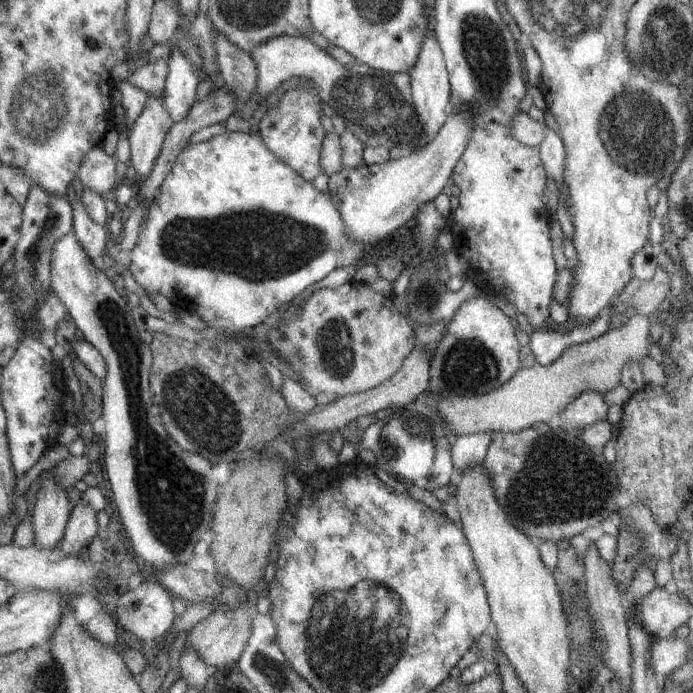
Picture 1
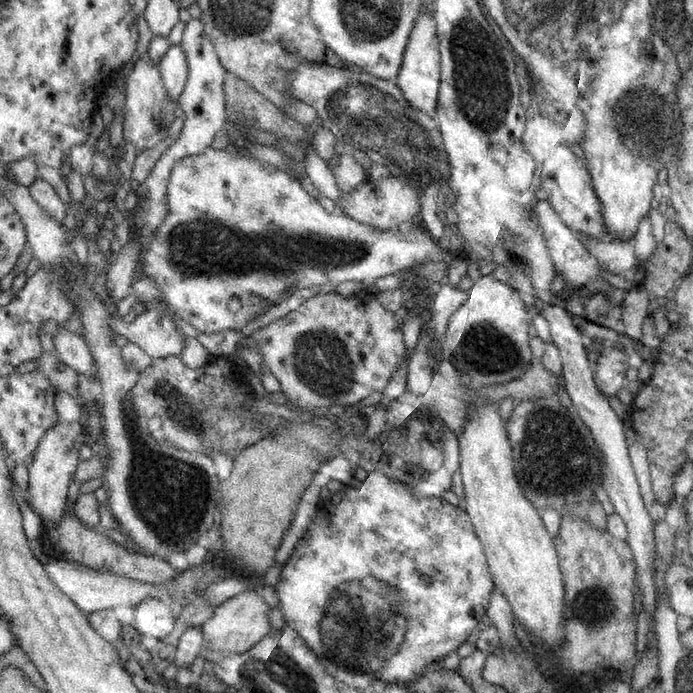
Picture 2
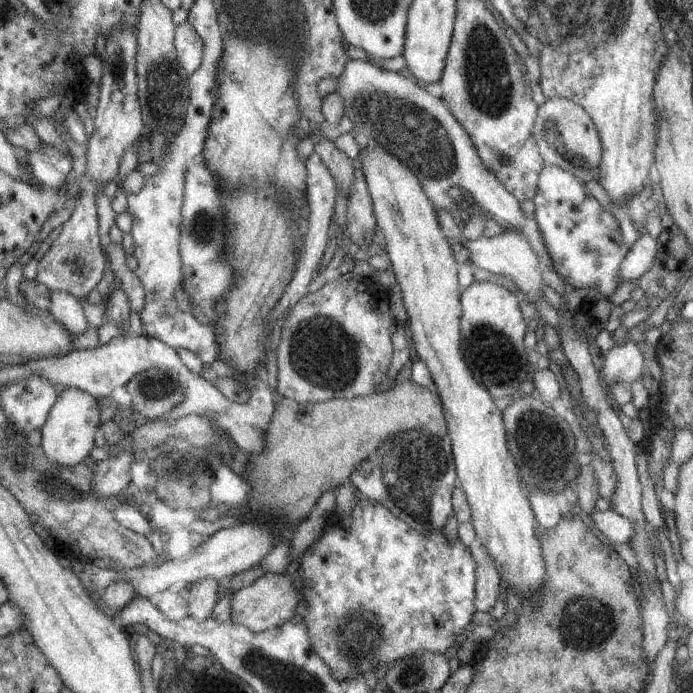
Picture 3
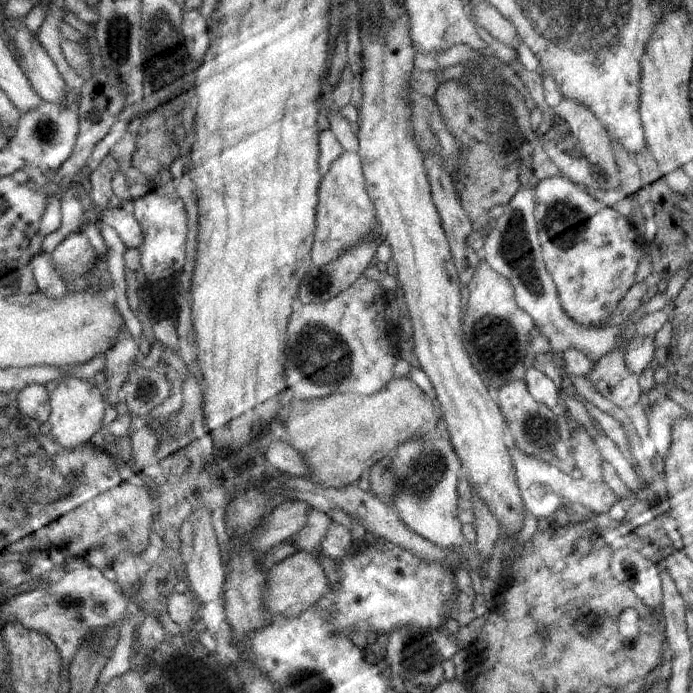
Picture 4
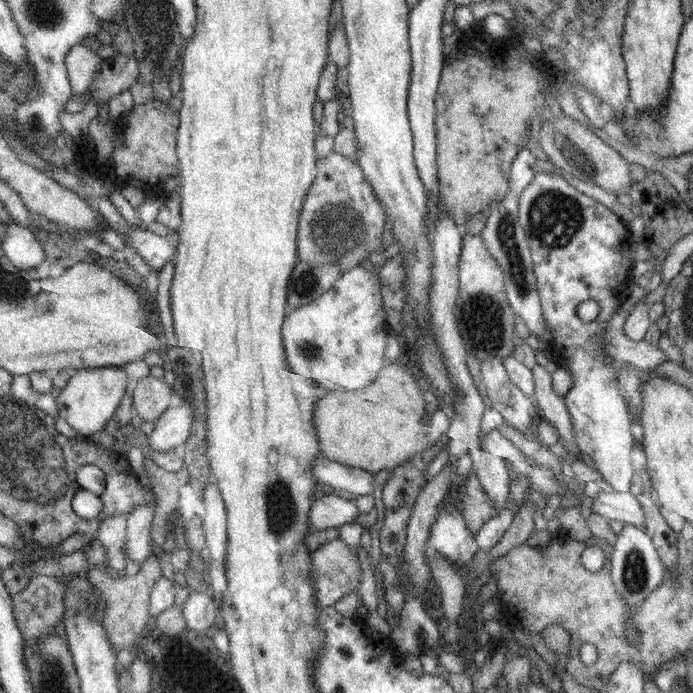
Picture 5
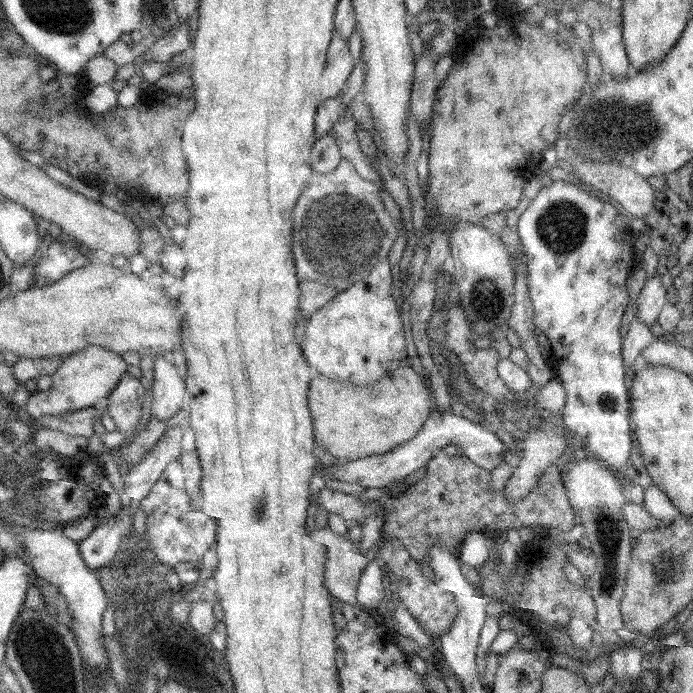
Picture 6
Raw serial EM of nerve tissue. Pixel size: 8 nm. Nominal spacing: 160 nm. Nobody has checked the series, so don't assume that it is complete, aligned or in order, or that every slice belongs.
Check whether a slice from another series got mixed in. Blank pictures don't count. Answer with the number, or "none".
none

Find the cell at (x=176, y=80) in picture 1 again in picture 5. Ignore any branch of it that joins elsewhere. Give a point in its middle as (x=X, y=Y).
(x=183, y=2)

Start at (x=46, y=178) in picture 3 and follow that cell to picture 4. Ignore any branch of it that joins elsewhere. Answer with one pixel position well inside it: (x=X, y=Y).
(x=46, y=136)

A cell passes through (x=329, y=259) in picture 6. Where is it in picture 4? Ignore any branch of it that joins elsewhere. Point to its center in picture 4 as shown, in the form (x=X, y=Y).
(x=345, y=215)

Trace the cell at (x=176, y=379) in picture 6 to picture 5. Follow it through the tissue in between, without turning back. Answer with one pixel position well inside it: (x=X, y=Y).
(x=174, y=427)

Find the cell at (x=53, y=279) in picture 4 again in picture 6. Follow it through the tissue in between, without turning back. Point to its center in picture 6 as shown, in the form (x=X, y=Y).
(x=14, y=229)

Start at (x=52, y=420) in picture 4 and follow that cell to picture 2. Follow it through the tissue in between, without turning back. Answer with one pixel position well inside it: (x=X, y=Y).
(x=57, y=458)

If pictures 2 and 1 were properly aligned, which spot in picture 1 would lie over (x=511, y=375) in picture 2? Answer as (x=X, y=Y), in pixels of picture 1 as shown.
(x=506, y=386)

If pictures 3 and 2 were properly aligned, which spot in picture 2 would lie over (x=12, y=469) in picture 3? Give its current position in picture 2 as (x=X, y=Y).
(x=7, y=480)

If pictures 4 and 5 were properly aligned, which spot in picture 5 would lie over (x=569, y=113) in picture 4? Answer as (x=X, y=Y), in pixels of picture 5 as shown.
(x=557, y=109)

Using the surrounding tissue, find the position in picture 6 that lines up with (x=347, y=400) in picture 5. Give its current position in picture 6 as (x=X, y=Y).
(x=326, y=394)

